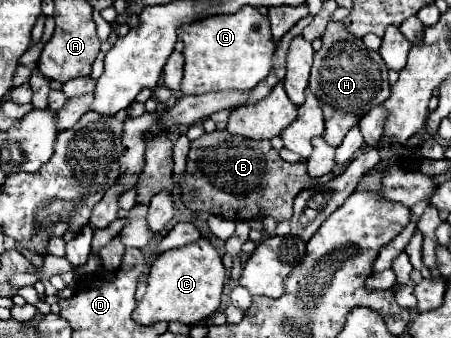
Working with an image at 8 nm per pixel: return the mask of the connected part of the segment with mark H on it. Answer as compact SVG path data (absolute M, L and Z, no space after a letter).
M330 21L326 33L322 35L322 47L314 53L310 89L318 97L324 111L324 139L338 147L354 123L358 123L374 105L380 105L388 99L388 69L380 53L368 49L360 37L346 29L342 21Z

